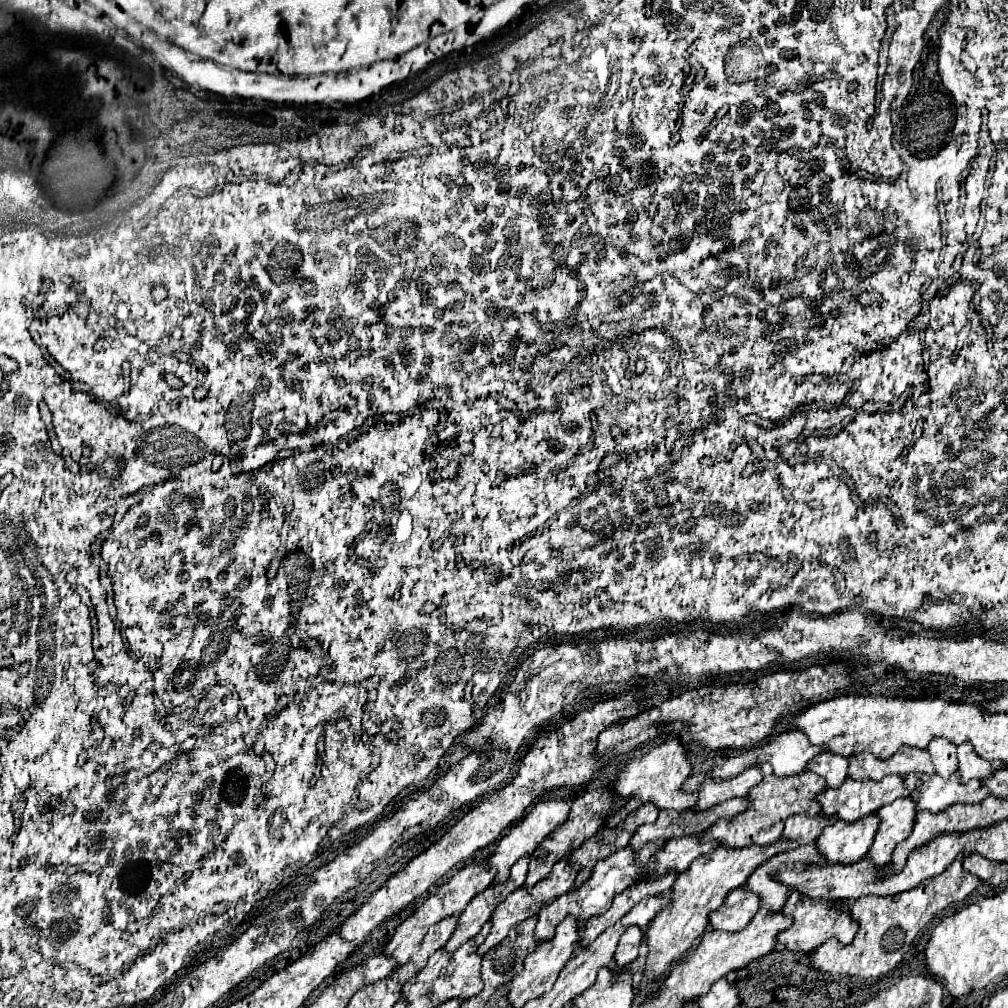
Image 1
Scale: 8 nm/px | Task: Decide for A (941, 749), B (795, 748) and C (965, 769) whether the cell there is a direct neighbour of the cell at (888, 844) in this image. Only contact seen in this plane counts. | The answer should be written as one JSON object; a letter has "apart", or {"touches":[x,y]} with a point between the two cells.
{"A":"apart","B":"apart","C":"apart"}

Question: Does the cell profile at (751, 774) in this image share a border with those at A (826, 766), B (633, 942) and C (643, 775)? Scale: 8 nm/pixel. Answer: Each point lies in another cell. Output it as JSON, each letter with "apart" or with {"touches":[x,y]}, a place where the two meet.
{"A":"apart","B":"apart","C":{"touches":[690,792]}}

